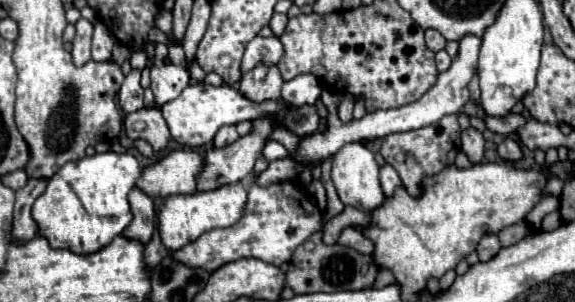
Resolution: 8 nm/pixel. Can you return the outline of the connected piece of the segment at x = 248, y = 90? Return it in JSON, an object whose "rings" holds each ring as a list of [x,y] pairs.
{"rings":[[[257,64],[253,70],[243,74],[243,78],[239,82],[239,90],[255,102],[279,98],[281,86],[283,86],[283,78],[281,78],[279,68],[265,66],[265,64]]]}

